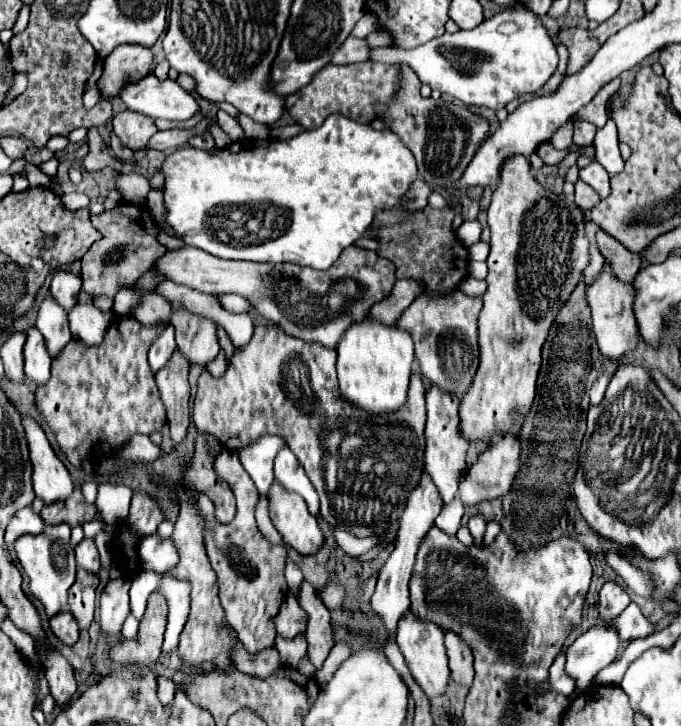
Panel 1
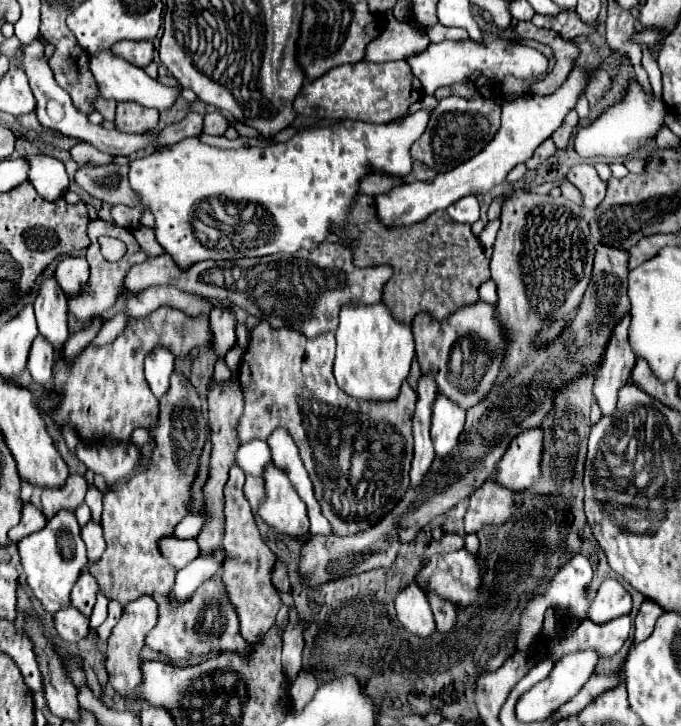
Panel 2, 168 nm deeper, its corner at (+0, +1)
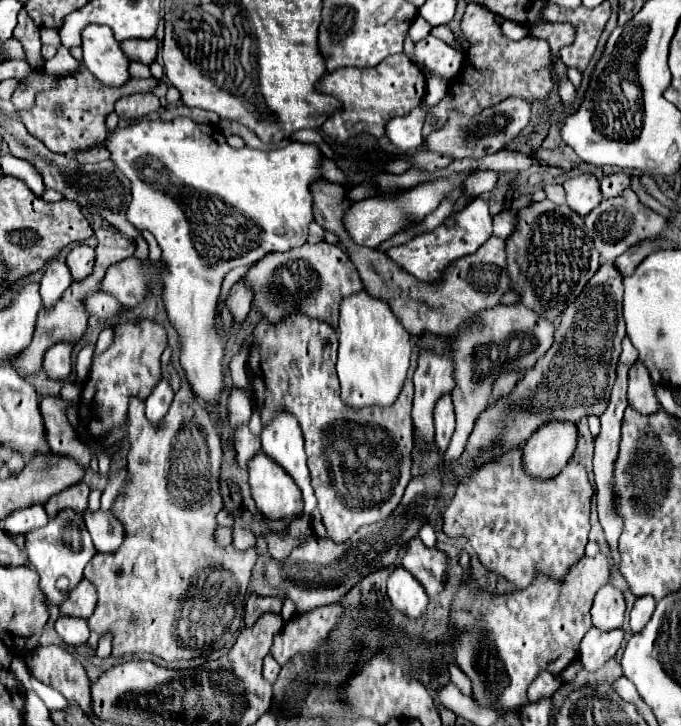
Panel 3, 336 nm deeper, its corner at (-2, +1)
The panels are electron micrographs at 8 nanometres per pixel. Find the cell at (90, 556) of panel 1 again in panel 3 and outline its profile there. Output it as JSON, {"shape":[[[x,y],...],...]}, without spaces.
{"shape":[[[84,510],[84,522],[98,552],[116,552],[124,540],[122,522],[108,510]]]}

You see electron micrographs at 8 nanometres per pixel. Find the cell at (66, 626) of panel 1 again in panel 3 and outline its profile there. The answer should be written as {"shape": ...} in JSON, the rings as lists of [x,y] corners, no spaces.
{"shape":[[[60,616],[56,622],[56,632],[60,634],[60,638],[68,644],[68,646],[80,646],[86,644],[90,630],[86,620],[78,620],[72,616]]]}

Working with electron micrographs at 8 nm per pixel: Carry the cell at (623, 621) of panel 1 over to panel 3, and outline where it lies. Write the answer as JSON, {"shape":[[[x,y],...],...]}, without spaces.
{"shape":[[[592,628],[580,644],[580,662],[584,664],[584,668],[586,670],[602,668],[610,658],[616,656],[616,652],[620,650],[622,638],[624,638],[622,630],[602,632],[598,628]]]}

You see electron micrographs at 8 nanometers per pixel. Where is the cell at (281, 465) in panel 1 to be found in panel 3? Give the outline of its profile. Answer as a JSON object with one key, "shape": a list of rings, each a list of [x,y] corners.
{"shape":[[[280,412],[262,428],[262,450],[276,460],[298,484],[304,498],[304,512],[310,514],[316,508],[316,496],[310,486],[310,472],[306,466],[304,438],[298,422],[288,412]]]}

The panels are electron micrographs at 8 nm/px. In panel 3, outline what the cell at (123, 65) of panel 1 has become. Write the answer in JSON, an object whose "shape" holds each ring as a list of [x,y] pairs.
{"shape":[[[152,36],[148,40],[125,40],[120,43],[120,46],[130,61],[138,61],[146,65],[152,64],[158,54],[156,36]]]}

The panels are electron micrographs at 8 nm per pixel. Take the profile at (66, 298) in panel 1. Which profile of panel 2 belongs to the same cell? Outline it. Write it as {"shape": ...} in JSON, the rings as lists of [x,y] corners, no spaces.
{"shape":[[[68,256],[58,264],[54,276],[56,276],[56,282],[60,284],[60,288],[64,290],[64,294],[68,298],[72,298],[88,282],[88,262],[82,256],[76,256],[76,258]]]}

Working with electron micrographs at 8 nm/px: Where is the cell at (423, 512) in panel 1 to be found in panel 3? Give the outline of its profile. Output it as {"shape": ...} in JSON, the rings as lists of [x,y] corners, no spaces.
{"shape":[[[432,350],[420,352],[418,368],[414,372],[414,408],[412,420],[416,434],[426,442],[434,442],[434,424],[432,412],[440,396],[454,390],[454,364],[450,356],[440,356]]]}

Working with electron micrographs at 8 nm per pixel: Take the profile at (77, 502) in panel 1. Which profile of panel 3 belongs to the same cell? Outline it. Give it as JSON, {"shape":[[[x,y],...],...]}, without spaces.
{"shape":[[[80,482],[80,484],[74,484],[58,494],[54,494],[44,506],[46,506],[46,512],[48,516],[56,516],[58,510],[64,510],[64,508],[70,508],[74,512],[84,512],[88,508],[88,494],[90,494],[90,488]]]}

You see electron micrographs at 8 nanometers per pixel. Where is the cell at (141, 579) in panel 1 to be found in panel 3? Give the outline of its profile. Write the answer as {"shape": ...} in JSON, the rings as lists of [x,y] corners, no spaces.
{"shape":[[[234,526],[234,542],[232,542],[238,550],[250,550],[256,546],[256,534],[250,528],[244,526]]]}

